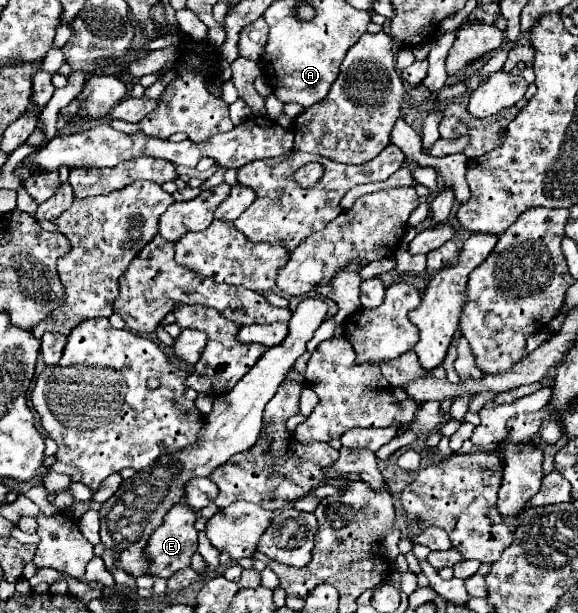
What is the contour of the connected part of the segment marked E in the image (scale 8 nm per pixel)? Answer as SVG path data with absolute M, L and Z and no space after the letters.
M178 503L168 511L168 515L164 517L164 523L150 535L144 549L144 555L148 557L148 563L150 563L148 575L168 579L172 573L190 567L190 559L198 547L198 531L194 529L194 521L196 521L196 513L184 503Z

